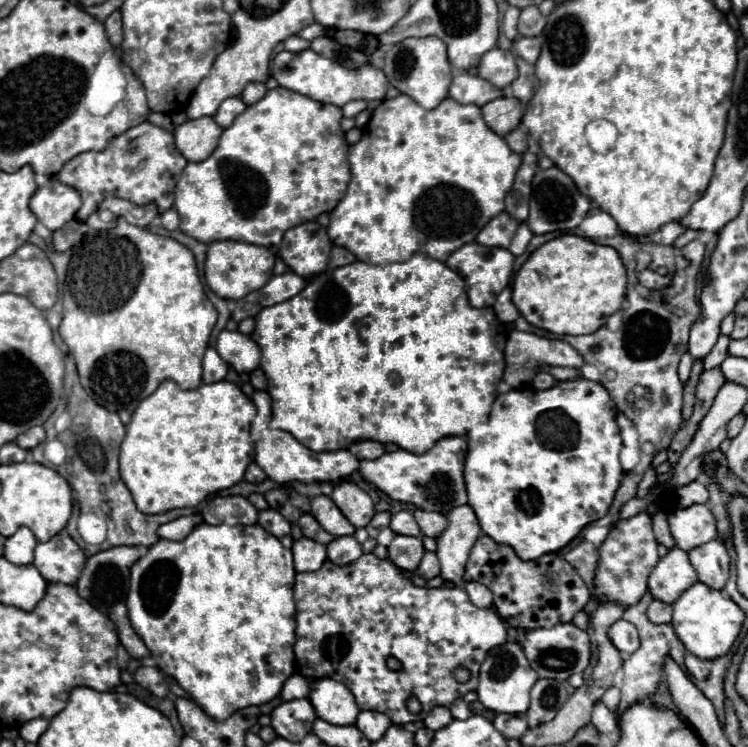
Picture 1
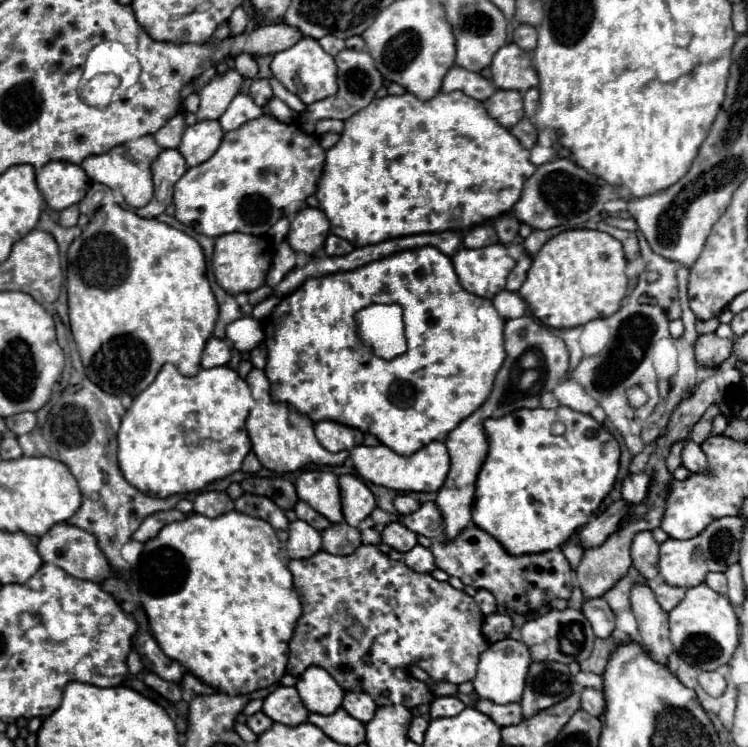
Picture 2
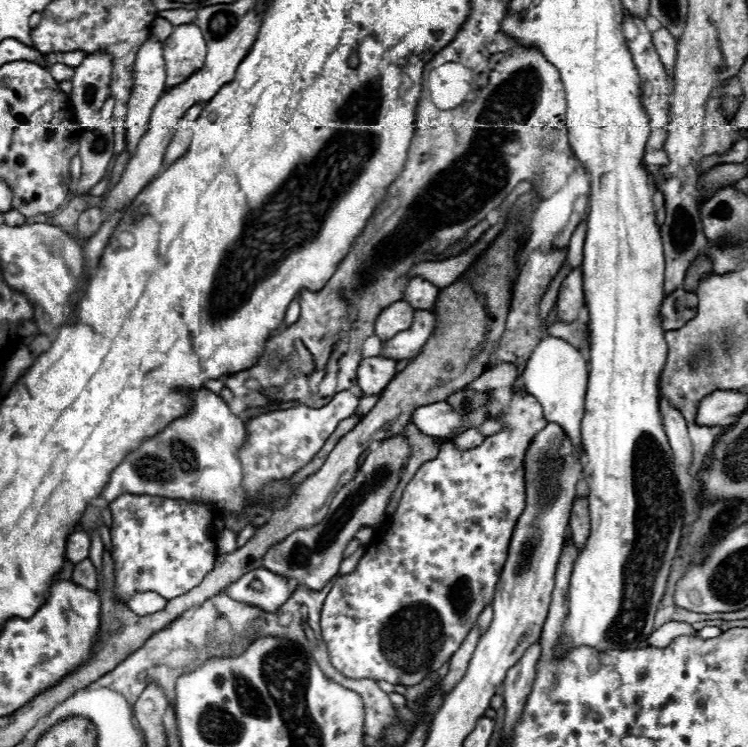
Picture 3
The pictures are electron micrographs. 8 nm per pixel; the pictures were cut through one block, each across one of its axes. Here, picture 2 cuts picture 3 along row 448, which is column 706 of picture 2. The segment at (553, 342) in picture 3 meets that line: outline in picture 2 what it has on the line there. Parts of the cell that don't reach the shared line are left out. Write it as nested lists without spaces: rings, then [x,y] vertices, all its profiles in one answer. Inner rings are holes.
[[[710,572],[710,574],[706,576],[706,584],[708,584],[712,590],[716,590],[718,594],[726,594],[726,576],[724,576],[724,574],[720,574],[720,572]]]

